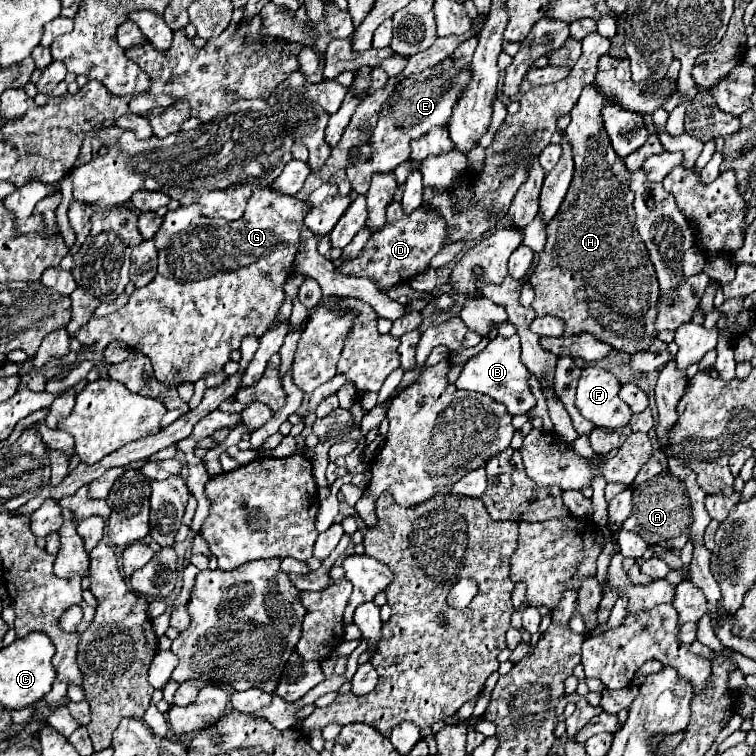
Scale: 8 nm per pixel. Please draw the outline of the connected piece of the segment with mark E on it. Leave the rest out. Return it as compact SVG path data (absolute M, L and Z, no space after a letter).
M449 57L433 69L425 69L419 75L403 79L397 85L395 93L383 103L371 141L357 147L355 157L349 159L347 177L353 185L353 191L359 195L365 195L369 189L371 177L375 173L393 173L397 165L409 160L411 141L425 135L431 127L445 125L449 121L451 109L459 99L459 95L463 93L463 89L467 87L469 79L471 79L471 69L459 71Z

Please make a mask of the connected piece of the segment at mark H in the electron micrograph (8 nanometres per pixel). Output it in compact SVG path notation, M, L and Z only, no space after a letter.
M587 85L571 111L571 123L565 131L567 139L573 145L575 175L571 187L559 207L559 213L547 223L547 243L539 257L539 265L531 277L531 287L535 291L533 309L537 317L555 315L565 321L563 337L573 337L579 333L591 333L599 341L611 345L615 351L635 355L649 351L657 337L655 319L657 319L657 301L659 301L659 283L655 277L655 267L649 259L647 247L643 245L635 229L635 195L629 189L631 173L627 171L621 157L615 155L607 131L603 129L601 109L605 99Z

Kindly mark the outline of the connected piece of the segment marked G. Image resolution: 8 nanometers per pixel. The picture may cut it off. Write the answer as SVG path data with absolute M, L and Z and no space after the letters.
M267 187L255 189L247 201L245 215L237 221L203 217L199 205L169 211L153 239L159 249L155 279L147 287L135 289L129 303L119 311L101 319L91 319L79 329L75 339L89 351L103 351L111 341L123 341L127 347L145 353L153 363L157 381L171 387L195 383L203 375L219 373L229 361L229 353L241 347L243 337L261 337L277 317L285 301L283 285L293 275L293 261L299 251L299 235L307 209L311 209L311 203L297 201L291 195L281 195Z

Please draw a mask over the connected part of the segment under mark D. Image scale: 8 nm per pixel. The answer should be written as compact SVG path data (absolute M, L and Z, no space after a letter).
M393 201L387 207L387 223L381 231L373 233L363 251L353 261L343 261L339 267L341 273L351 277L377 277L383 289L389 289L397 283L409 281L415 273L423 273L429 267L431 257L435 257L445 243L447 229L443 217L419 207L415 213L405 215L401 203Z

